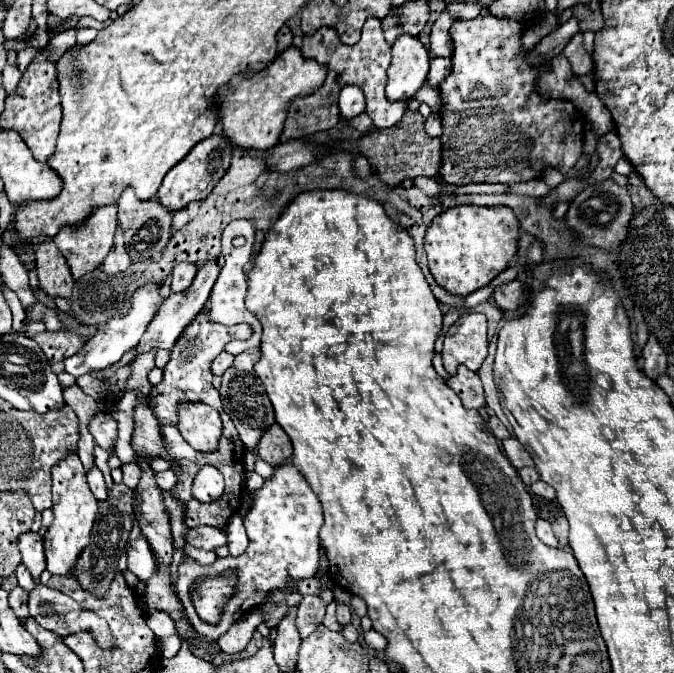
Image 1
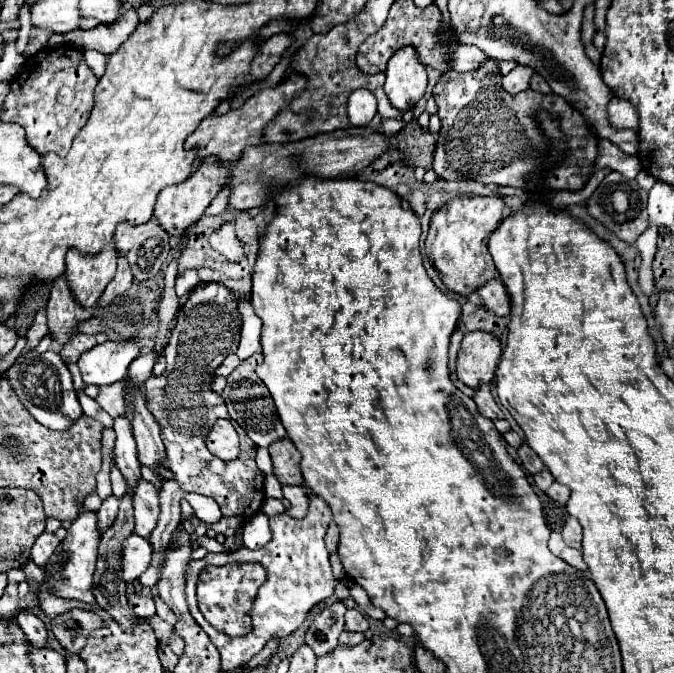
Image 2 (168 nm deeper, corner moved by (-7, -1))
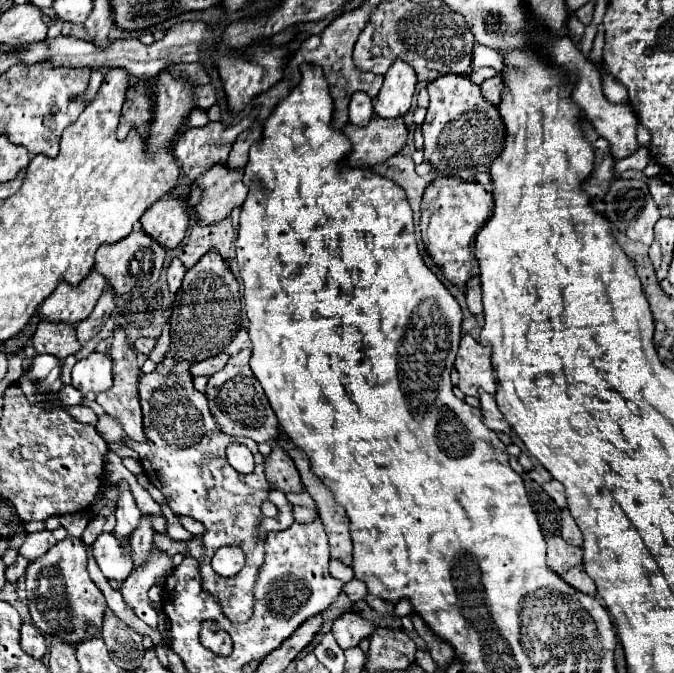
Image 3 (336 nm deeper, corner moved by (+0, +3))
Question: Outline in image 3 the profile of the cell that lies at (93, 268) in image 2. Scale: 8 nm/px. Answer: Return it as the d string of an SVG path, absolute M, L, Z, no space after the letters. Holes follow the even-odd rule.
M92 269L78 285L60 281L54 293L42 303L40 315L50 321L78 323L92 313L92 307L96 305L104 287L104 275L100 275L96 269Z

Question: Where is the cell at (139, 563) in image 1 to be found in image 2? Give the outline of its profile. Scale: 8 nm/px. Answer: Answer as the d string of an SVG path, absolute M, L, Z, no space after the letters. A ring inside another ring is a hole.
M129 535L121 543L121 571L123 571L123 581L133 583L139 579L139 575L149 567L151 559L151 545L147 539L139 535Z

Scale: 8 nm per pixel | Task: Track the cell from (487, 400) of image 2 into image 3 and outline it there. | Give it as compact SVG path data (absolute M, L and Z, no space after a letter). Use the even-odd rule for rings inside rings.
M480 391L478 399L480 399L480 411L482 411L484 425L490 427L490 429L494 429L494 431L510 433L510 425L508 425L508 421L504 421L504 415L500 413L500 409L496 405L494 395L490 395L486 391Z

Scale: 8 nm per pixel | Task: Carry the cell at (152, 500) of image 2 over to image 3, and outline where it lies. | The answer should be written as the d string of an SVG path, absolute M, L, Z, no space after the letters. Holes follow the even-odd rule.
M142 515L140 525L136 527L136 531L132 531L130 541L132 541L132 549L134 549L134 567L142 565L148 549L152 545L152 537L154 537L154 527L152 527L152 517L150 515Z

